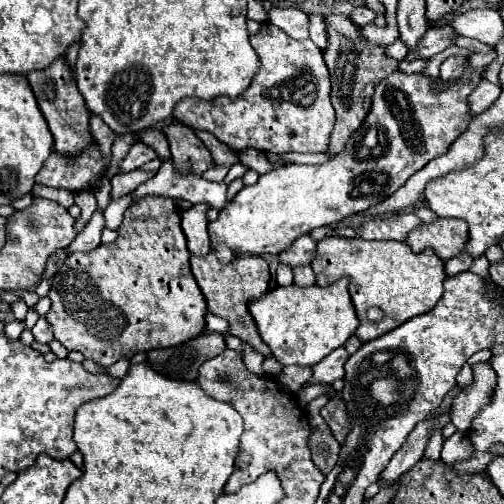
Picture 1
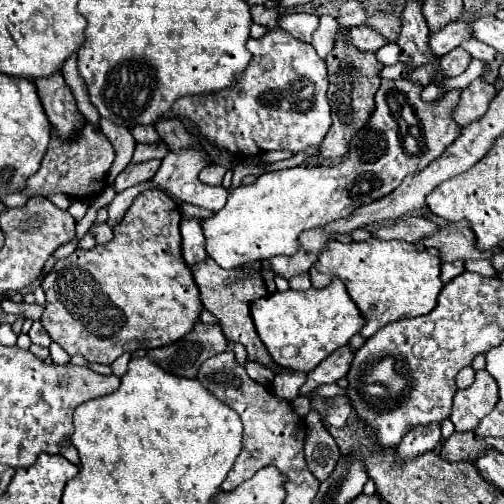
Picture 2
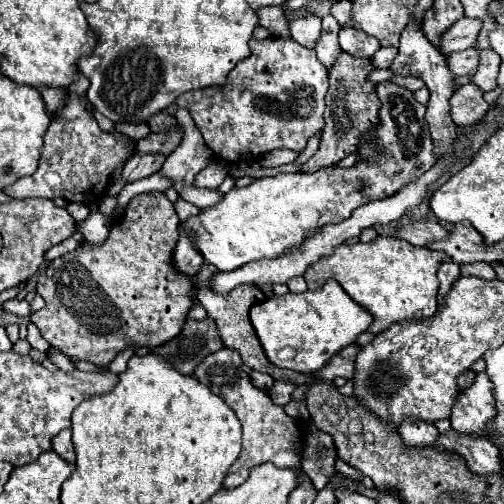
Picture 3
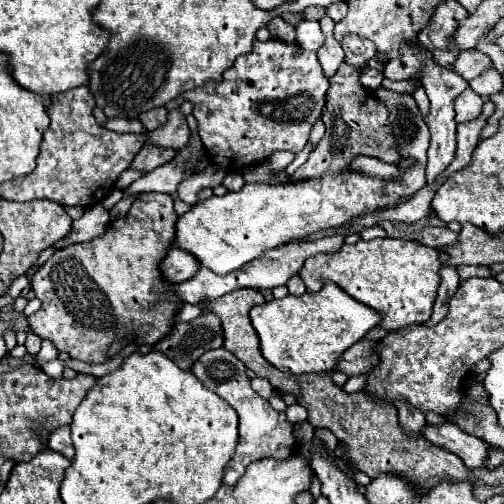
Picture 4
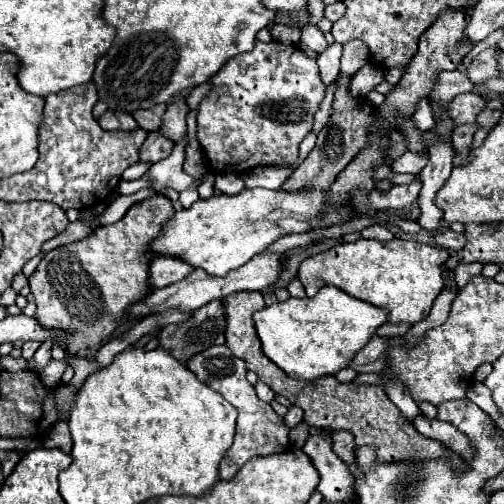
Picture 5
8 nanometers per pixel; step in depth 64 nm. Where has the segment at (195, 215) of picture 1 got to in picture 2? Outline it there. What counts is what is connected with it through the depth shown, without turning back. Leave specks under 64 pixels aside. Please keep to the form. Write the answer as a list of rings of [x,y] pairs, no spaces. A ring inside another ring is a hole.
[[[184,218],[180,224],[182,232],[182,254],[186,264],[196,264],[206,258],[206,246],[204,246],[204,232],[202,232],[202,220],[200,218]]]

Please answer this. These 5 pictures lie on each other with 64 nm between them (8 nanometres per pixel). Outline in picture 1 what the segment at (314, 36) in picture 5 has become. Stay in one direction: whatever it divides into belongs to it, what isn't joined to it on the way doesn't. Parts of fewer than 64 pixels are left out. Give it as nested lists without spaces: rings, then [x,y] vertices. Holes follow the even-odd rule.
[[[272,8],[268,12],[268,22],[296,40],[308,38],[308,14],[298,8]]]

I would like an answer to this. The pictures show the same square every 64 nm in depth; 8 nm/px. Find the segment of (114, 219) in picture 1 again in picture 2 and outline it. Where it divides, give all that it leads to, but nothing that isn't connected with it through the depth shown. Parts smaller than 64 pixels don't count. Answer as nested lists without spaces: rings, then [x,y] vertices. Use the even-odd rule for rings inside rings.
[[[146,182],[146,184],[138,184],[138,186],[134,186],[134,188],[128,188],[128,190],[124,190],[124,192],[120,192],[120,194],[116,194],[116,198],[110,202],[110,206],[108,206],[108,226],[110,228],[116,228],[118,224],[120,224],[120,220],[124,218],[124,214],[126,214],[126,210],[130,208],[130,204],[132,204],[132,200],[142,192],[142,190],[146,190],[146,188],[152,188],[152,182]]]

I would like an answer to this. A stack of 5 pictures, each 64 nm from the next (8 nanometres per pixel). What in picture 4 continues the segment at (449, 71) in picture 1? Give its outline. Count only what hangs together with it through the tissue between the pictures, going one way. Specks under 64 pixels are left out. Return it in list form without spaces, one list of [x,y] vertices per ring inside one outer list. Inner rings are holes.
[[[464,50],[456,56],[454,72],[460,74],[464,80],[472,80],[478,74],[482,74],[486,68],[490,68],[490,58],[478,50]]]

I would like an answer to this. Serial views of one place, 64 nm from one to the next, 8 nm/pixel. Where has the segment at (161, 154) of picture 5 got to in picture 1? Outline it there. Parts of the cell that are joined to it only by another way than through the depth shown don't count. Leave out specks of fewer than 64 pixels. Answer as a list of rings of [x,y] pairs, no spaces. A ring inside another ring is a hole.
[[[150,160],[144,166],[126,172],[126,174],[116,174],[112,178],[112,192],[110,192],[110,200],[118,200],[130,192],[134,192],[140,184],[144,184],[146,180],[154,178],[160,170],[160,160]]]

